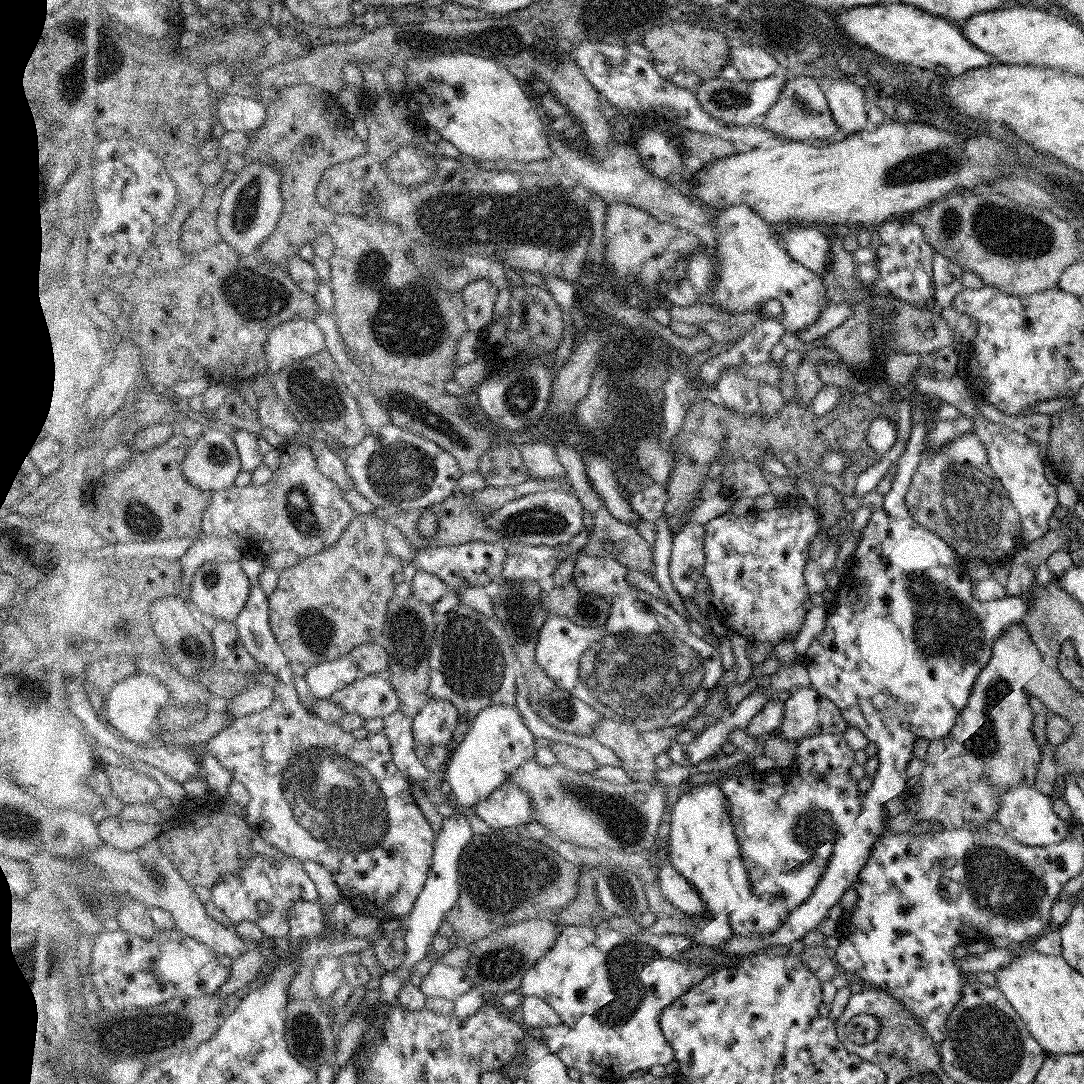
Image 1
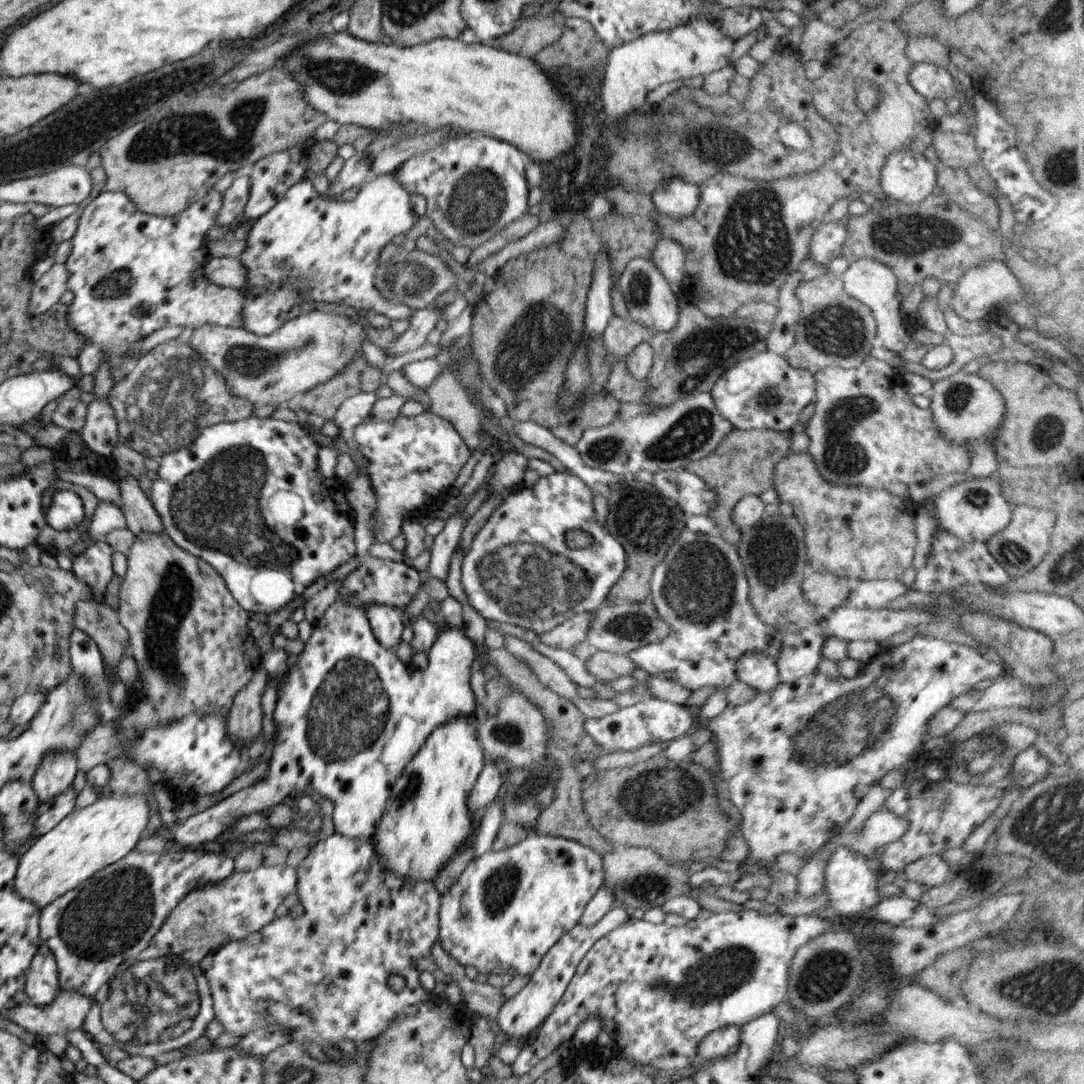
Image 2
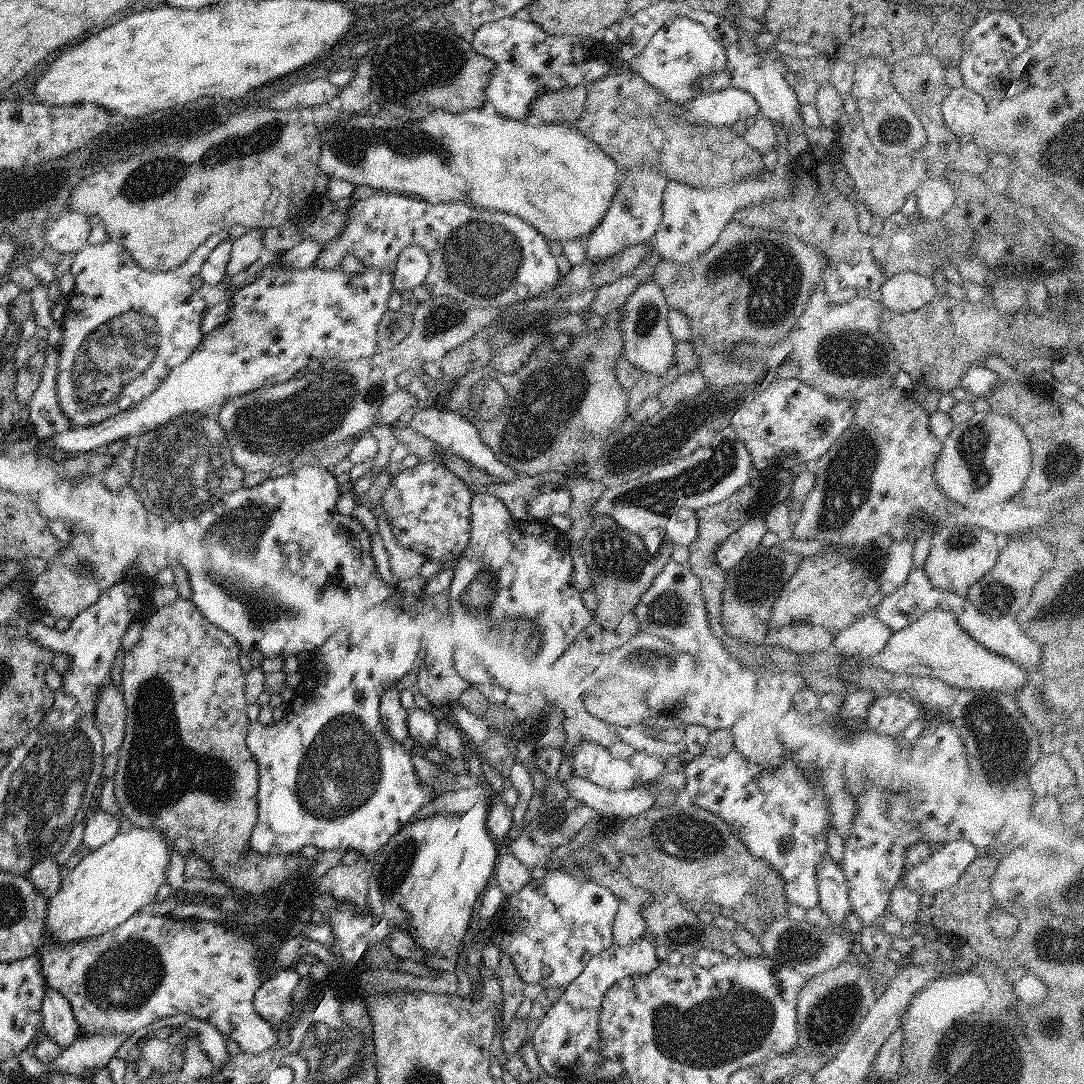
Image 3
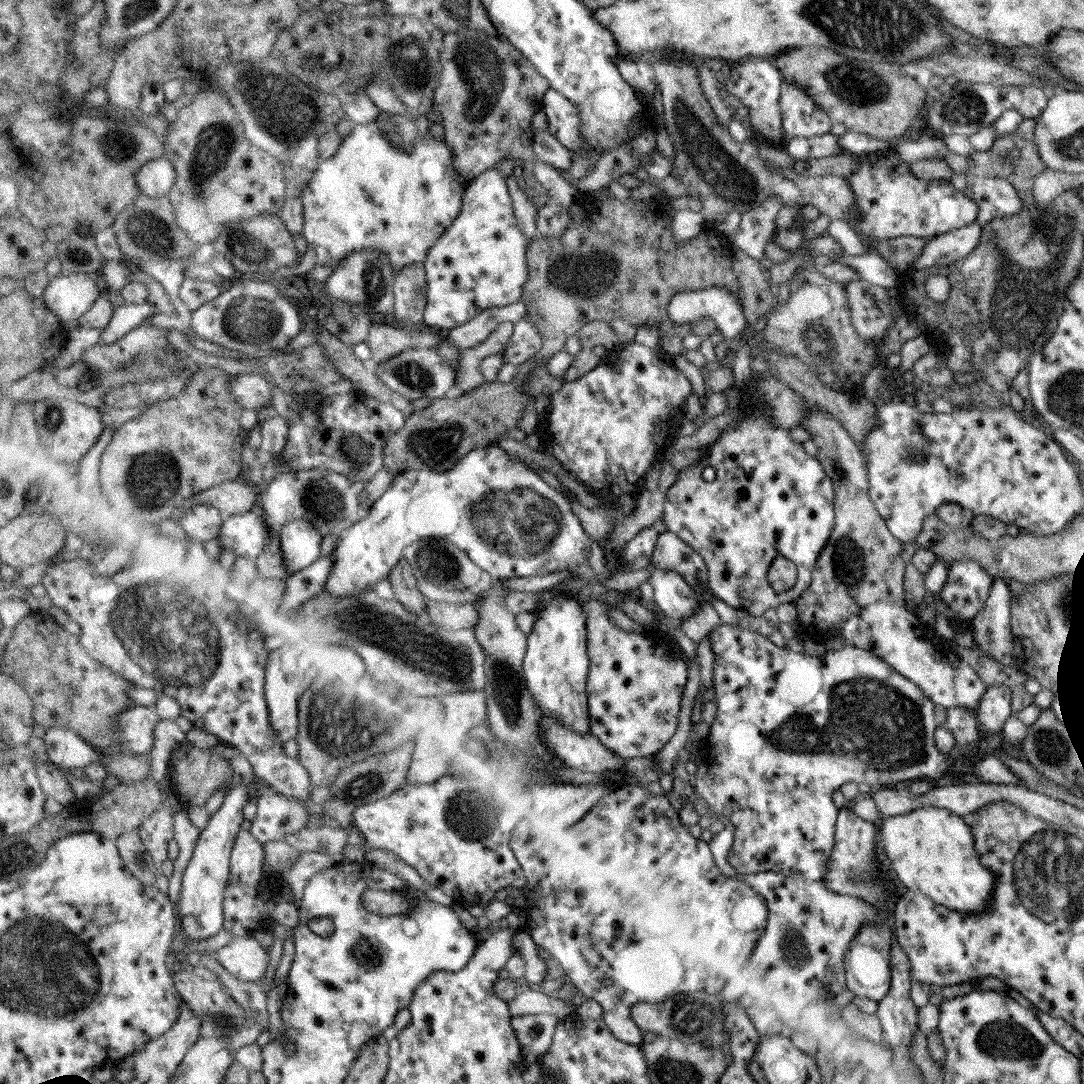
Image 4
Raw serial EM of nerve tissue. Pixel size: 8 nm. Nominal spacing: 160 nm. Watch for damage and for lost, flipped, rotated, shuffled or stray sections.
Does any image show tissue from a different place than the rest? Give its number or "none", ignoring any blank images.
none

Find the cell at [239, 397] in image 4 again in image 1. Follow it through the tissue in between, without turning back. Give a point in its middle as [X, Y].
[474, 565]

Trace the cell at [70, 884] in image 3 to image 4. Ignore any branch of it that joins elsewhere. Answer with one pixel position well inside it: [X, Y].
[931, 851]

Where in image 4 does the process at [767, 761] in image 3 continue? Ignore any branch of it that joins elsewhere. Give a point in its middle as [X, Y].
[300, 544]

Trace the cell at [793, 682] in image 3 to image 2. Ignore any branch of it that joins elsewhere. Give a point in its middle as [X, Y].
[801, 657]

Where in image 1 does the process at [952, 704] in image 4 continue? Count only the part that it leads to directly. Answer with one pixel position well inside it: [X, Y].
[1024, 813]

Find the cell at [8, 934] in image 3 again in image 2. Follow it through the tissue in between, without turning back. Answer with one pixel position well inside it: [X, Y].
[16, 808]

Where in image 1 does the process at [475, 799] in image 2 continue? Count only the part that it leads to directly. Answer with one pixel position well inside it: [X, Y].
[673, 886]

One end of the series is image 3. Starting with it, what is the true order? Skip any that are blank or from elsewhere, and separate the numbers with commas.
3, 2, 1, 4

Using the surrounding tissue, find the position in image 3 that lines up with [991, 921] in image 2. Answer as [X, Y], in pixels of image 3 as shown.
[976, 965]

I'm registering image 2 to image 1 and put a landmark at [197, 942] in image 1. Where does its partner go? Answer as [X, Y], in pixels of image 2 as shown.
[974, 888]

